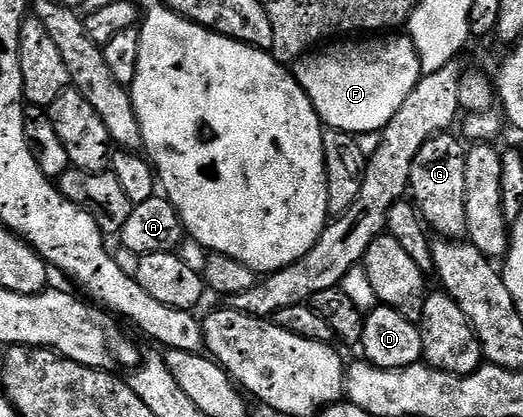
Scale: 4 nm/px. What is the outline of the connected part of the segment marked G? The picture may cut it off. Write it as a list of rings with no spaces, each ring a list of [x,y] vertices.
[[[453,134],[431,138],[421,147],[419,154],[415,154],[415,162],[411,162],[411,199],[417,205],[426,225],[446,240],[461,240],[467,237],[467,148],[460,139],[458,140]]]

